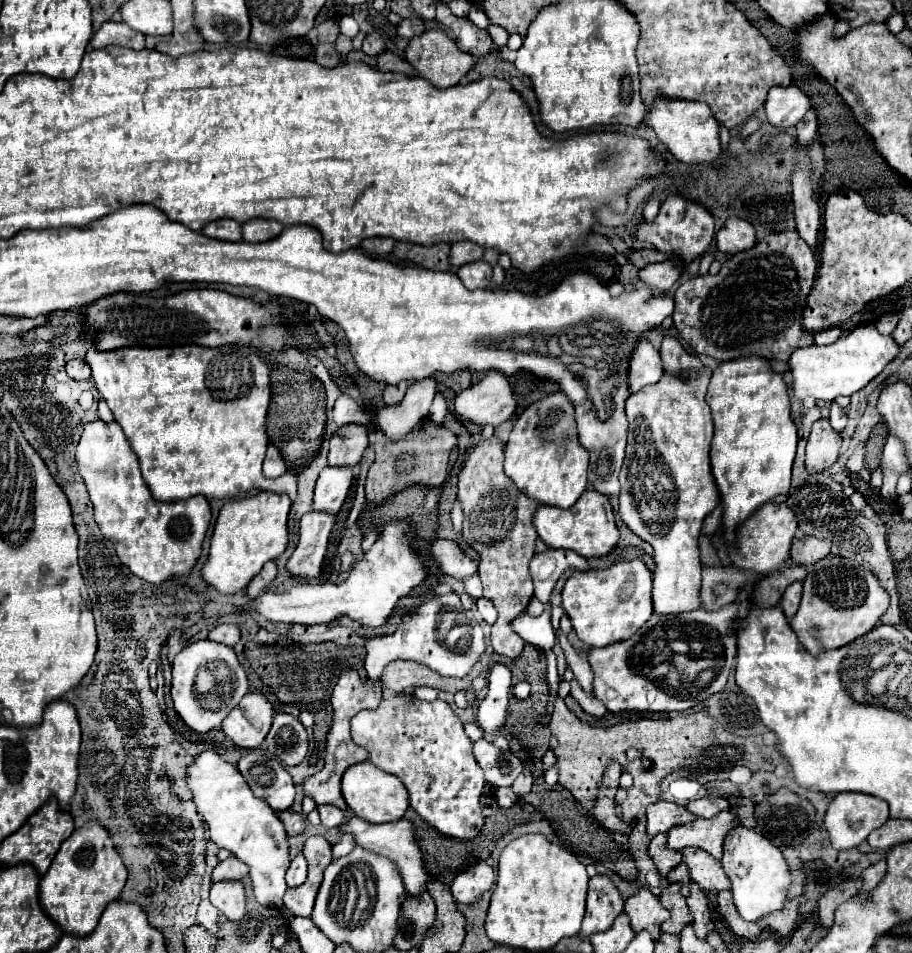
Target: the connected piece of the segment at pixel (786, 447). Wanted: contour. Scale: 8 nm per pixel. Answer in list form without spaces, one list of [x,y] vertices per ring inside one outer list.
[[[742,357],[720,363],[710,379],[706,401],[712,409],[714,439],[710,449],[710,465],[716,487],[722,497],[722,539],[726,545],[736,543],[736,527],[746,521],[766,501],[788,493],[790,471],[796,455],[796,425],[790,417],[790,397],[782,375],[774,373],[762,357]]]

